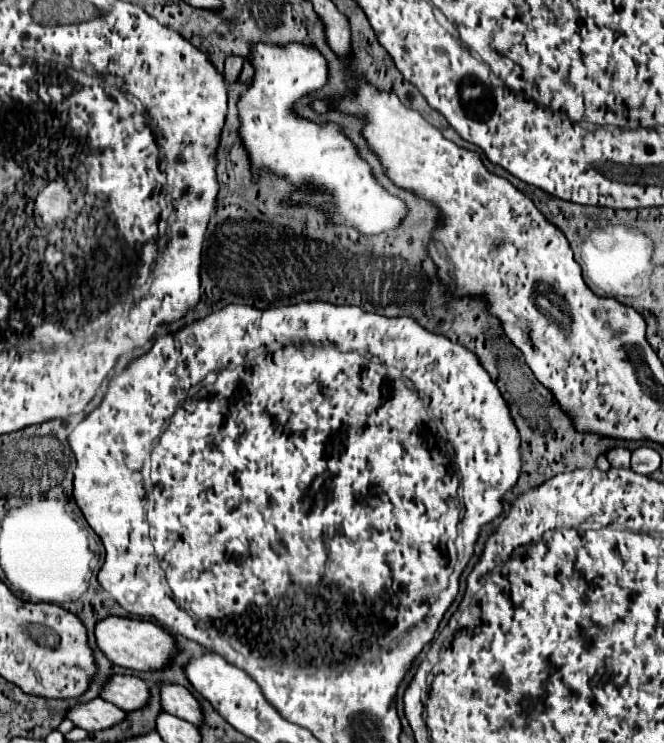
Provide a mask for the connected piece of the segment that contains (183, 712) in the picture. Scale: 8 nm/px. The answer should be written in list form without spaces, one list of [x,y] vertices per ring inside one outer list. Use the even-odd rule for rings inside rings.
[[[167,683],[161,689],[161,703],[163,703],[165,713],[175,715],[179,719],[185,719],[185,721],[201,727],[201,723],[203,723],[203,707],[191,695],[189,689],[185,689],[181,685]]]

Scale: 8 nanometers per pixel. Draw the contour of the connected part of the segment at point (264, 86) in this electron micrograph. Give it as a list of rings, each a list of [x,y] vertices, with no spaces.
[[[257,43],[253,45],[253,57],[249,59],[255,67],[255,77],[247,91],[239,97],[239,115],[241,115],[241,139],[249,151],[251,157],[251,169],[257,171],[259,167],[269,167],[271,171],[277,171],[285,175],[295,185],[301,183],[317,183],[327,193],[325,195],[309,195],[309,193],[293,193],[295,201],[307,201],[311,205],[323,207],[331,211],[333,223],[343,223],[353,229],[357,229],[363,235],[377,235],[381,231],[397,229],[401,223],[401,217],[405,217],[405,205],[401,199],[389,195],[381,185],[377,185],[375,177],[369,173],[369,165],[357,157],[355,147],[347,137],[341,135],[337,125],[315,125],[311,121],[297,119],[291,109],[297,99],[321,89],[327,83],[327,63],[321,53],[317,53],[313,47],[305,47],[301,43],[289,43],[285,47],[271,47]]]

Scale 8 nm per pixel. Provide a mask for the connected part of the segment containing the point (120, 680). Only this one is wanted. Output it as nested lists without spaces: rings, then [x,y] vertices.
[[[113,675],[101,697],[123,711],[137,711],[149,703],[149,685],[139,677]]]

